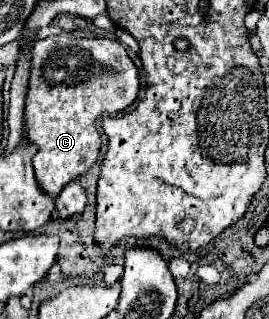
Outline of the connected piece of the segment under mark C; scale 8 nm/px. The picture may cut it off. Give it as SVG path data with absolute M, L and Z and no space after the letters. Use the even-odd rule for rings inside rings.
M68 31L46 39L36 39L32 47L32 67L30 67L30 83L24 107L24 125L26 135L32 143L38 145L38 153L34 155L34 171L38 185L50 195L56 197L64 185L72 179L84 175L100 153L100 133L96 121L102 115L116 115L134 103L138 97L138 69L126 53L126 47L110 37L92 37L88 31ZM74 47L80 47L90 53L94 65L74 65Z

